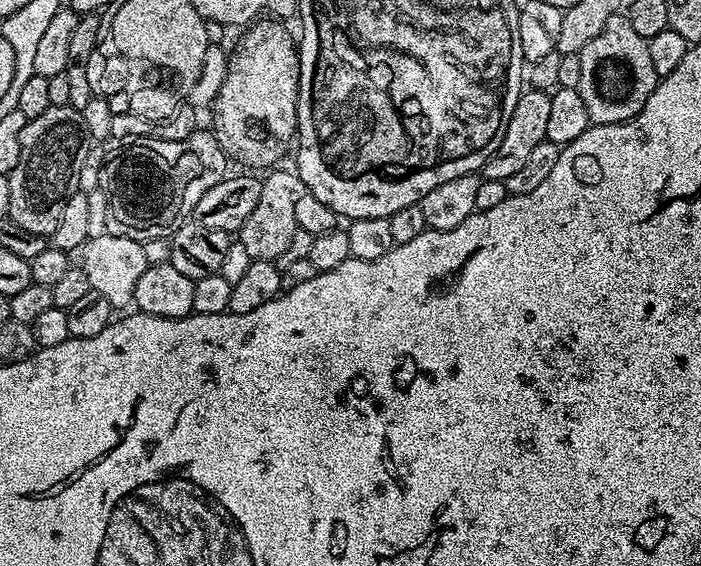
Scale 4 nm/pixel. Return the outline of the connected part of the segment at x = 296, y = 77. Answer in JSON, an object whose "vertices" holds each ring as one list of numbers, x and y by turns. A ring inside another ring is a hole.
{"vertices":[[260,18,247,25,236,44,236,49,228,56,228,73,216,100,210,105,213,129,229,161,245,164,245,169,271,169,284,155,289,155,296,135,296,111,300,93,300,54,294,43,294,36,283,28,276,18]]}

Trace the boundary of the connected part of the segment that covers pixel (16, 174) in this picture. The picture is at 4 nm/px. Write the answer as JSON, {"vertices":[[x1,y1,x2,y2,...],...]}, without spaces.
{"vertices":[[67,104,50,107,44,114,29,119,22,130,22,158,9,174,9,221,32,234,51,237,58,218,72,195,80,191,79,175,94,141,84,125,84,113]]}

